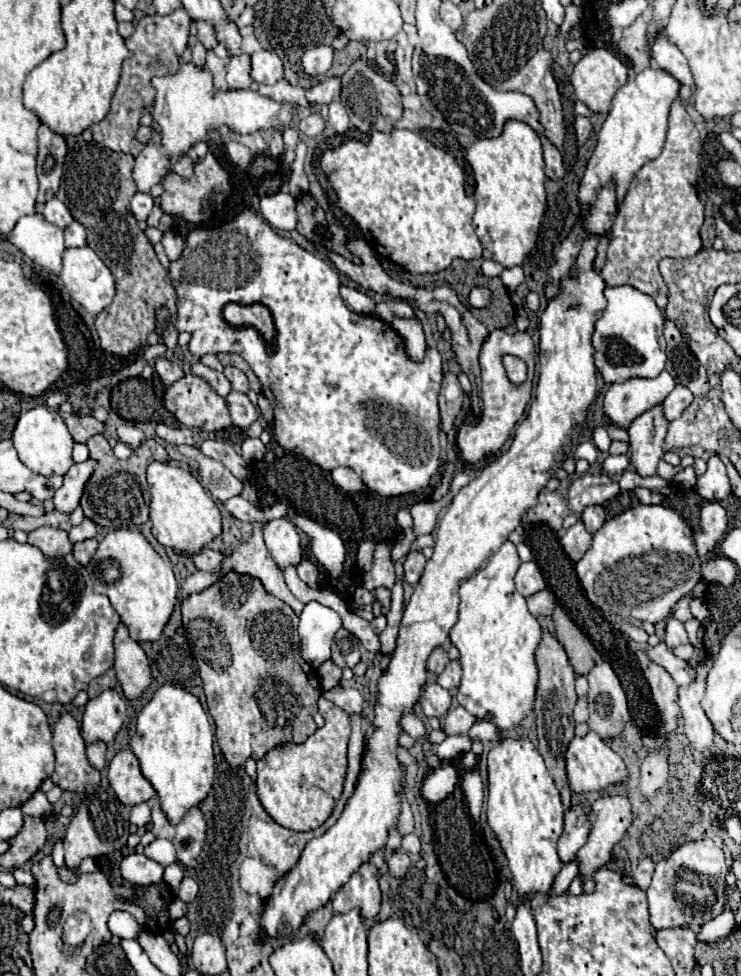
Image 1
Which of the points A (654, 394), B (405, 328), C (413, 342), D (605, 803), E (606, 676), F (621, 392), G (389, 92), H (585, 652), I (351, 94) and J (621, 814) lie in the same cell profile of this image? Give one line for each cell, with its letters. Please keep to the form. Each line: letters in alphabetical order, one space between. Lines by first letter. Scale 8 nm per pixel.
A F
B C
D J
E
G I
H

